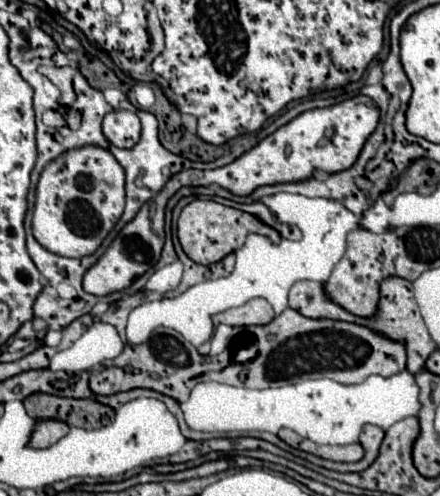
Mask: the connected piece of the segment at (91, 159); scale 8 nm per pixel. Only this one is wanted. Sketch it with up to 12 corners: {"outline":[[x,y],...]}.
{"outline":[[110,151],[62,153],[40,175],[32,233],[92,255],[125,204]]}

